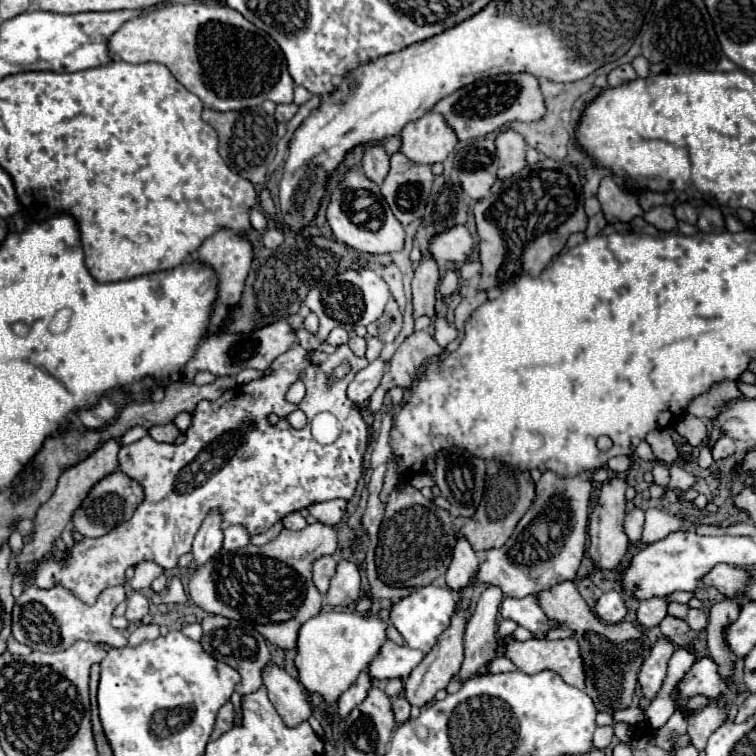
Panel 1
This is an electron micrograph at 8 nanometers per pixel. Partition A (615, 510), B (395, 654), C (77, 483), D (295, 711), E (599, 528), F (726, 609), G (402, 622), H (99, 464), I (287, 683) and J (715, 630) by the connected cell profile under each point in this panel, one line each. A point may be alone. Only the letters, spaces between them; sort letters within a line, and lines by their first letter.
A E
B
C H
D I
F J
G

